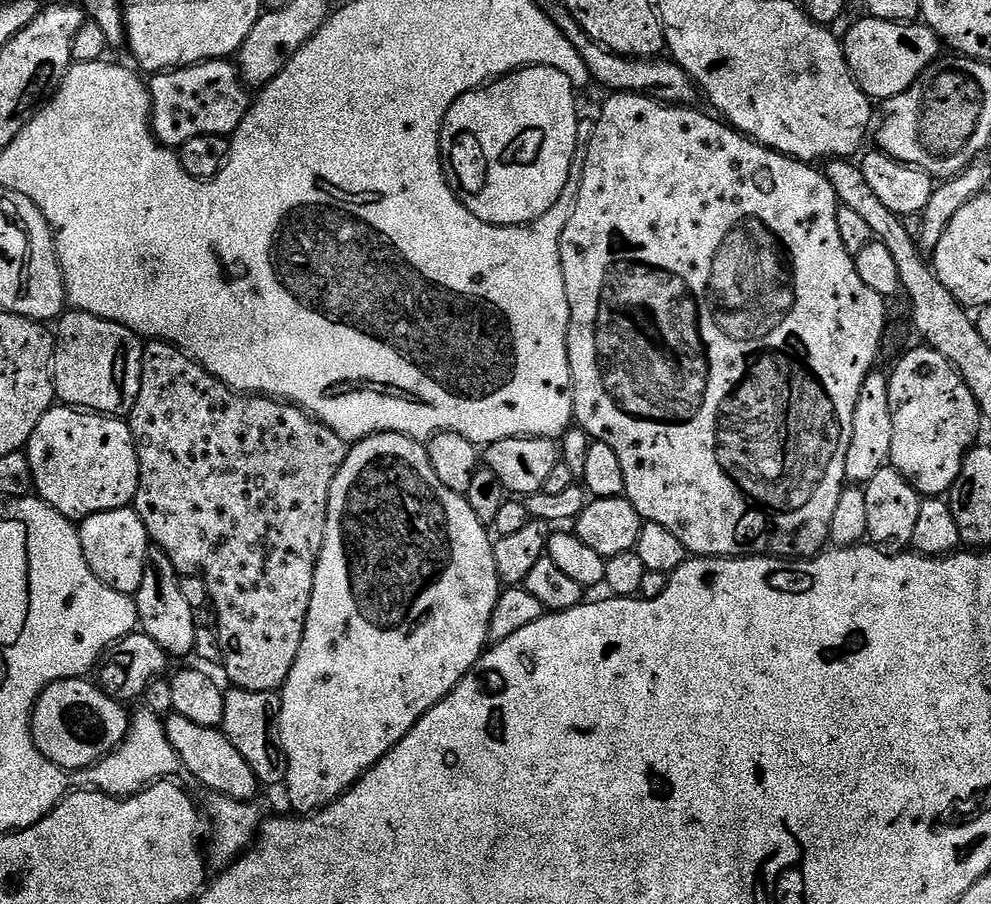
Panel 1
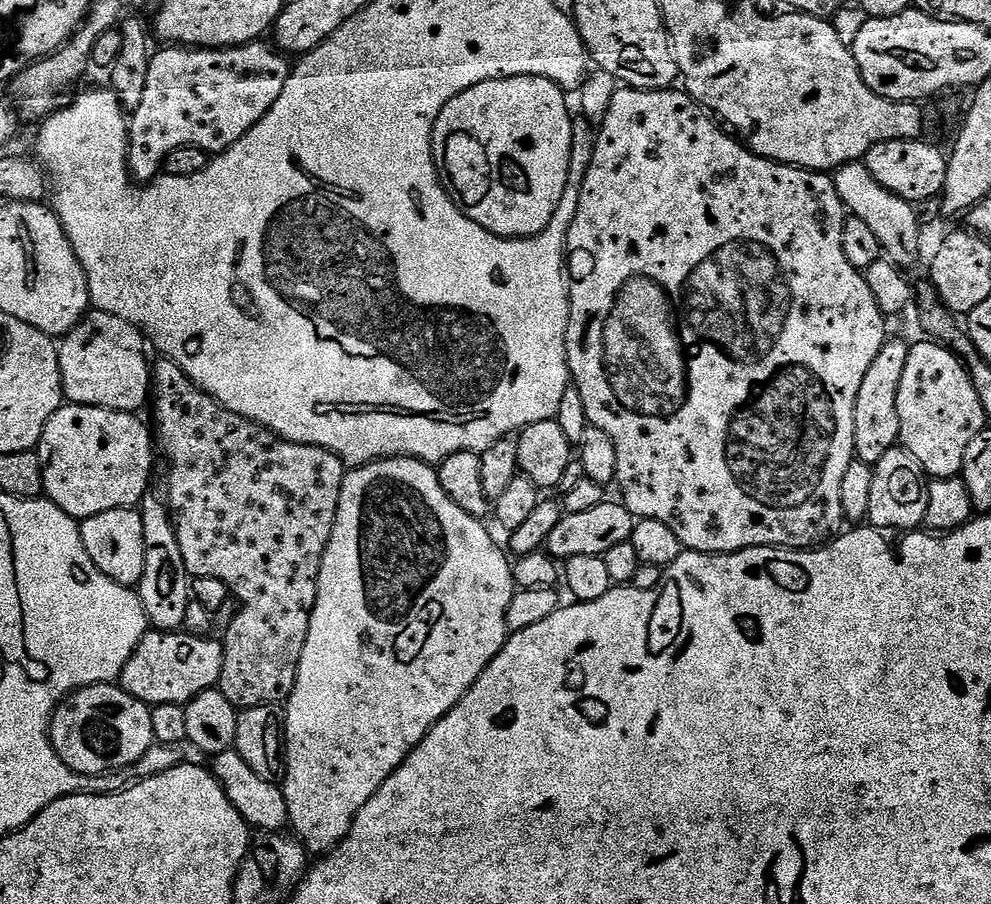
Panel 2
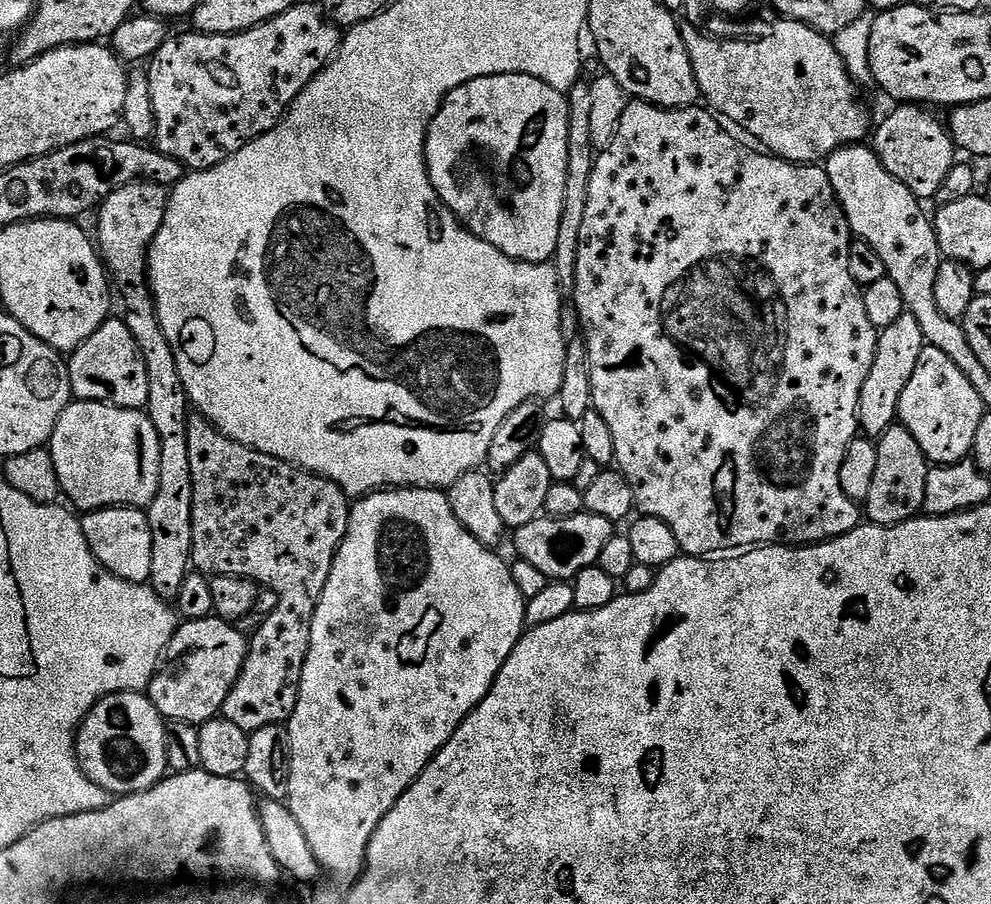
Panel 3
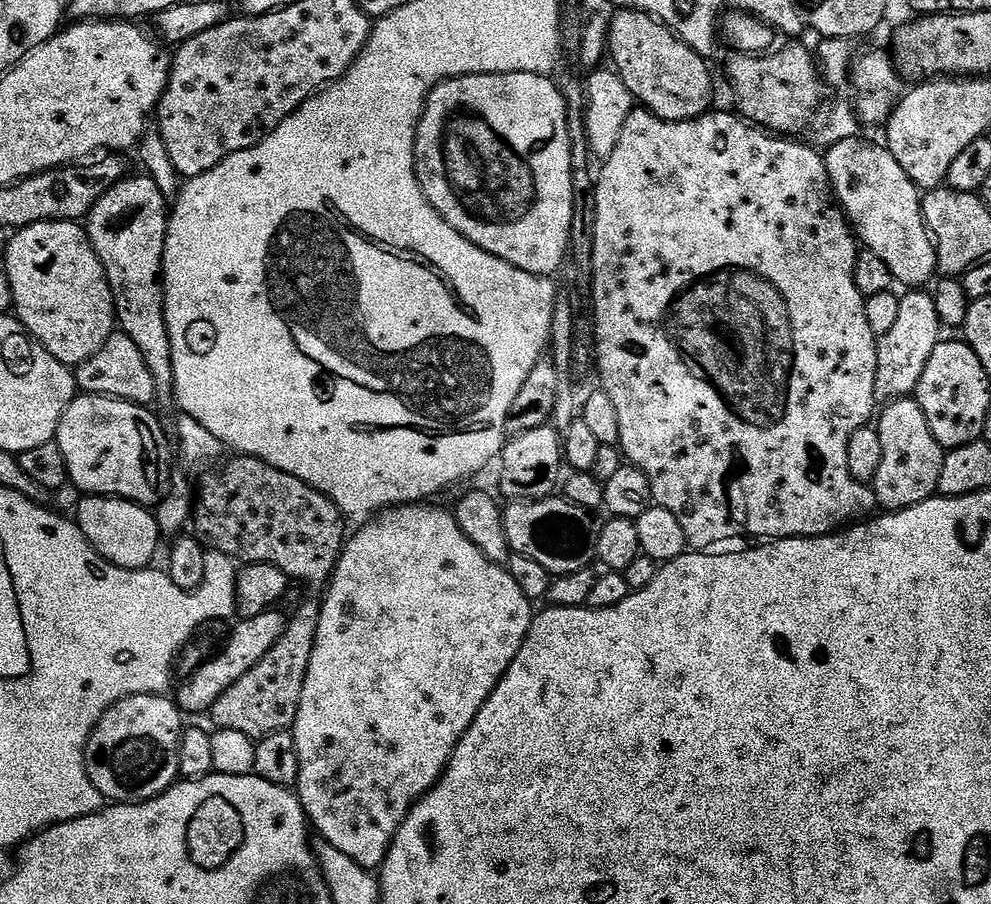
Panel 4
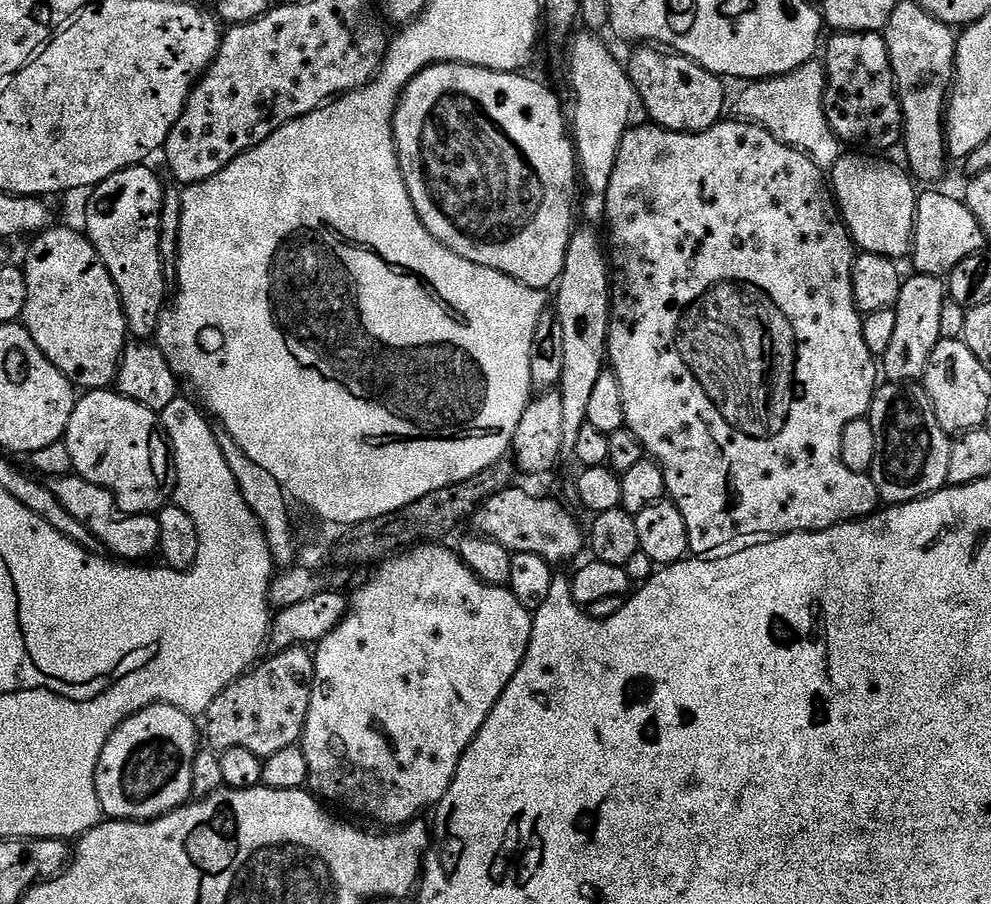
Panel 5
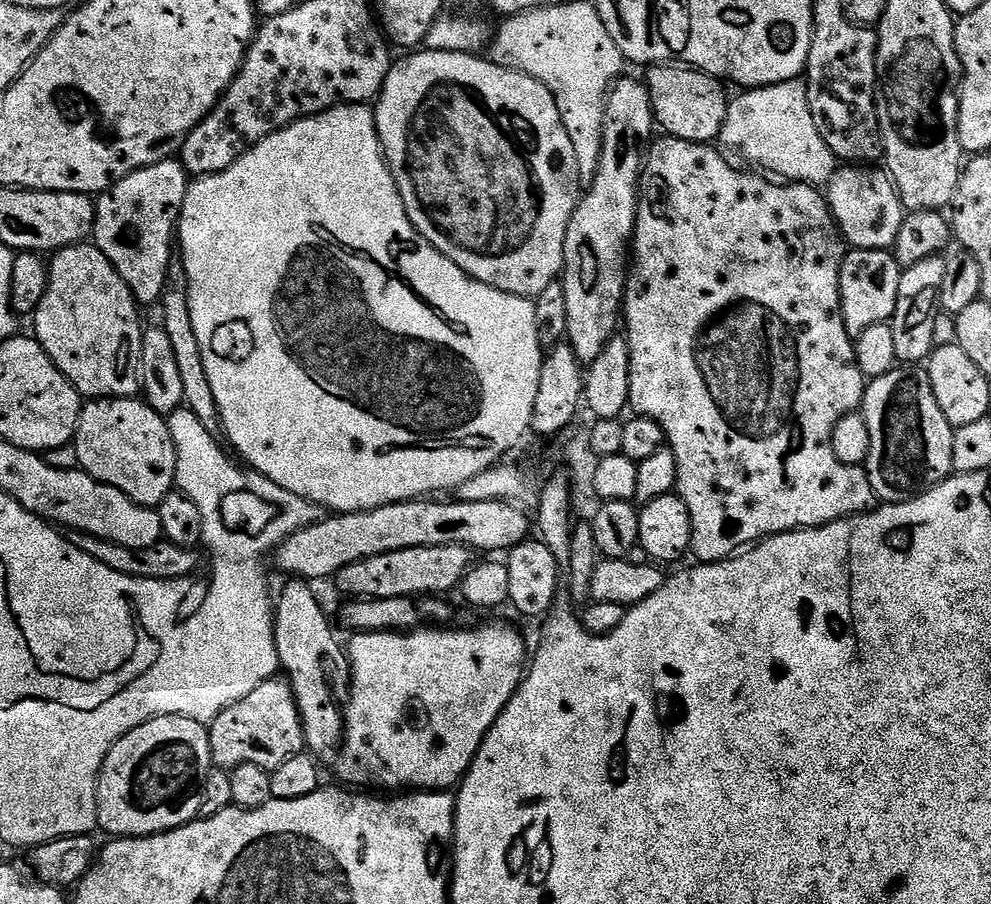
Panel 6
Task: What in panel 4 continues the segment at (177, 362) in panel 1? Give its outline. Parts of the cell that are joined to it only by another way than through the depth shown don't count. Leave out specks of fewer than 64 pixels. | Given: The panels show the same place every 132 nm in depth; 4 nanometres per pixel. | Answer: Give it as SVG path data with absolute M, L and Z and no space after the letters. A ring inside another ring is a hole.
M237 455L232 459L236 460L230 461L221 472L216 472L213 476L204 476L200 480L200 492L198 488L198 491L194 496L195 535L199 537L209 549L231 556L233 560L239 562L241 565L269 564L270 566L278 566L278 570L282 570L293 581L301 580L304 584L320 584L320 586L327 585L328 581L332 578L332 572L336 568L337 562L340 560L340 554L343 552L346 543L346 535L344 536L344 523L346 523L346 520L338 505L336 505L336 503L334 503L328 496L324 496L318 490L314 490L306 482L302 482L298 478L294 478L290 474L286 474L274 466L270 466L258 458ZM314 603L304 604L285 623L282 638L274 642L270 654L254 666L218 702L210 709L213 725L226 730L238 730L253 738L269 736L271 732L283 732L291 729L298 714L298 702L302 698L302 686L306 682L306 670L310 666L310 654L318 634L319 607Z

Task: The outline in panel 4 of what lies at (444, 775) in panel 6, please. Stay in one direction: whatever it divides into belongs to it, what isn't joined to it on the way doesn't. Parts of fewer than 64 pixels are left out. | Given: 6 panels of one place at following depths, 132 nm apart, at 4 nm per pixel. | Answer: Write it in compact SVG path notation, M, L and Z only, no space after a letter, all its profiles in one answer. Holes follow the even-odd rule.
M413 502L393 506L387 510L381 511L364 523L368 522L369 524L364 524L357 530L356 537L354 537L353 540L351 537L351 539L345 543L344 550L340 554L340 560L337 562L336 568L332 572L332 578L326 585L326 591L328 591L328 593L324 596L324 604L321 603L319 605L320 617L318 618L318 634L314 642L314 650L310 654L310 666L306 670L306 682L302 686L302 698L298 702L298 714L296 715L296 720L293 722L290 731L294 738L294 746L298 750L298 778L294 785L294 791L300 798L300 805L304 808L304 814L308 817L309 825L311 825L315 831L316 828L320 831L319 835L327 844L334 846L338 850L342 850L342 854L346 854L346 858L354 858L354 862L358 862L358 866L369 870L376 870L384 863L386 854L392 848L392 840L398 834L398 830L402 826L404 819L408 817L408 811L440 781L440 776L447 770L448 763L454 754L454 750L458 746L458 742L468 732L470 722L474 722L478 710L482 710L482 706L490 698L490 694L496 689L500 679L506 674L510 662L516 657L518 650L523 646L526 634L532 625L534 604L533 601L526 598L526 594L522 594L518 582L514 582L514 578L509 574L505 565L490 562L490 558L486 558L486 554L482 554L482 550L478 550L478 546L474 546L474 542L470 542L470 538L466 538L466 534L462 534L462 530L458 526L455 515L453 515L449 509L447 512L444 508L435 508L432 502Z

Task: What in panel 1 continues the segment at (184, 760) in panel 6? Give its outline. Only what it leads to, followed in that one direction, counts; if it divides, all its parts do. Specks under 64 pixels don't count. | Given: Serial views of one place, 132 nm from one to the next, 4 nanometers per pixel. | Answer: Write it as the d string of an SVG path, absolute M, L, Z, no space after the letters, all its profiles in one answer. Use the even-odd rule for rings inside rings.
M91 679L59 680L36 700L32 707L32 741L37 750L50 762L69 774L83 772L85 768L103 760L126 739L130 712L121 701L107 696Z

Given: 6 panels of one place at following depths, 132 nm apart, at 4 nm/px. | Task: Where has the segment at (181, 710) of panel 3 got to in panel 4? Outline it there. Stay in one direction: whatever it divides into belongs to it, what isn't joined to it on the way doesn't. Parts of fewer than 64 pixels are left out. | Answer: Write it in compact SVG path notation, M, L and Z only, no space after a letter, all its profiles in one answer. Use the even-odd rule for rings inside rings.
M280 610L263 612L258 614L258 618L240 620L237 628L232 632L232 637L228 640L228 645L213 660L206 661L181 686L180 693L175 693L174 699L177 705L185 713L207 713L212 704L218 702L218 698L222 698L222 694L226 694L226 690L230 690L230 686L234 686L234 682L238 682L238 678L242 678L242 674L254 670L254 666L258 666L258 662L262 662L262 658L266 658L266 654L270 654L274 642L278 642L278 638L282 638L285 623L286 616L283 616Z

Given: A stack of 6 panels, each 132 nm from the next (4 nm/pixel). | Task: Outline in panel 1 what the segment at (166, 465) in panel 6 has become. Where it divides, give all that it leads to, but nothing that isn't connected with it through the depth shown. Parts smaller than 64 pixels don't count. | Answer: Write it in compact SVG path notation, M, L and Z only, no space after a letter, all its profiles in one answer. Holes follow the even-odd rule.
M53 406L40 419L26 445L35 495L66 519L79 522L106 510L127 508L135 501L140 467L132 432L123 419L101 416L87 410Z

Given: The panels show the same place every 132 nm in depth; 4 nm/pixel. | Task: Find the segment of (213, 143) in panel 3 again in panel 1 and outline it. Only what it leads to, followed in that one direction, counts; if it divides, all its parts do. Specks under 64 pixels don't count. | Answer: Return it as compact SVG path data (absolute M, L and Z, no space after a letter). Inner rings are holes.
M231 59L208 60L204 64L189 64L187 68L173 68L155 73L150 80L152 110L150 123L152 133L165 148L179 150L190 138L199 136L231 137L238 130L242 118L246 118L250 107L250 92L240 78L237 65Z

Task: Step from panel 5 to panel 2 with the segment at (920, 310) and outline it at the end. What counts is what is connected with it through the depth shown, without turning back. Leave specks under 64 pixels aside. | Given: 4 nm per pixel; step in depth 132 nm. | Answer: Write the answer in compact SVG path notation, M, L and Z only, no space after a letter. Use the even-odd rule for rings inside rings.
M885 339L882 350L858 390L858 402L854 406L854 446L855 459L875 466L891 448L897 447L900 439L898 422L898 386L902 386L902 370L906 370L909 341Z

